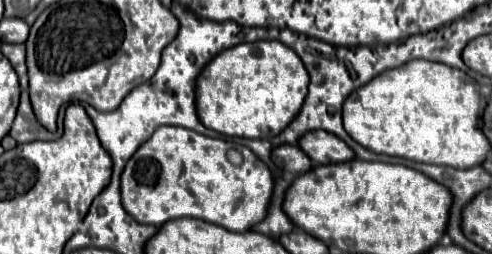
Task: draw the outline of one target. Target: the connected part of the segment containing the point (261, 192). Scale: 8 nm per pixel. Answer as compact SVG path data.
M157 127L121 173L123 209L135 221L155 227L177 217L197 217L229 231L249 231L267 213L273 177L251 149L237 145L243 155L241 165L229 161L229 149L235 149L235 143L219 137L207 137L185 127Z

